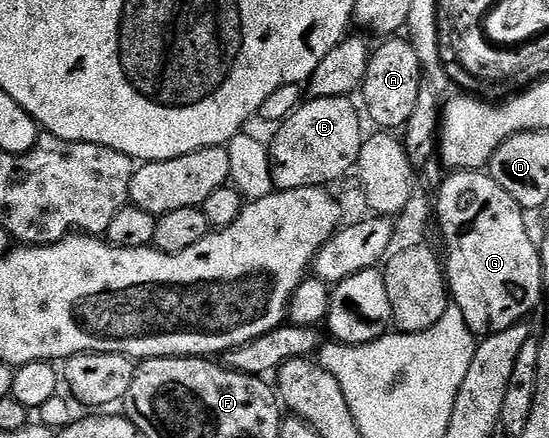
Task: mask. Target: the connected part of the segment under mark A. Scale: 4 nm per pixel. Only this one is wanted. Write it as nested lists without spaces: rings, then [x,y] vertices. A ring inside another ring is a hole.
[[[387,38],[380,44],[383,45],[372,51],[369,66],[365,70],[361,89],[364,104],[362,107],[365,109],[366,119],[368,121],[371,119],[376,124],[374,126],[376,129],[402,130],[413,115],[417,94],[424,79],[423,68],[408,39]],[[365,107],[367,107],[367,112]]]

